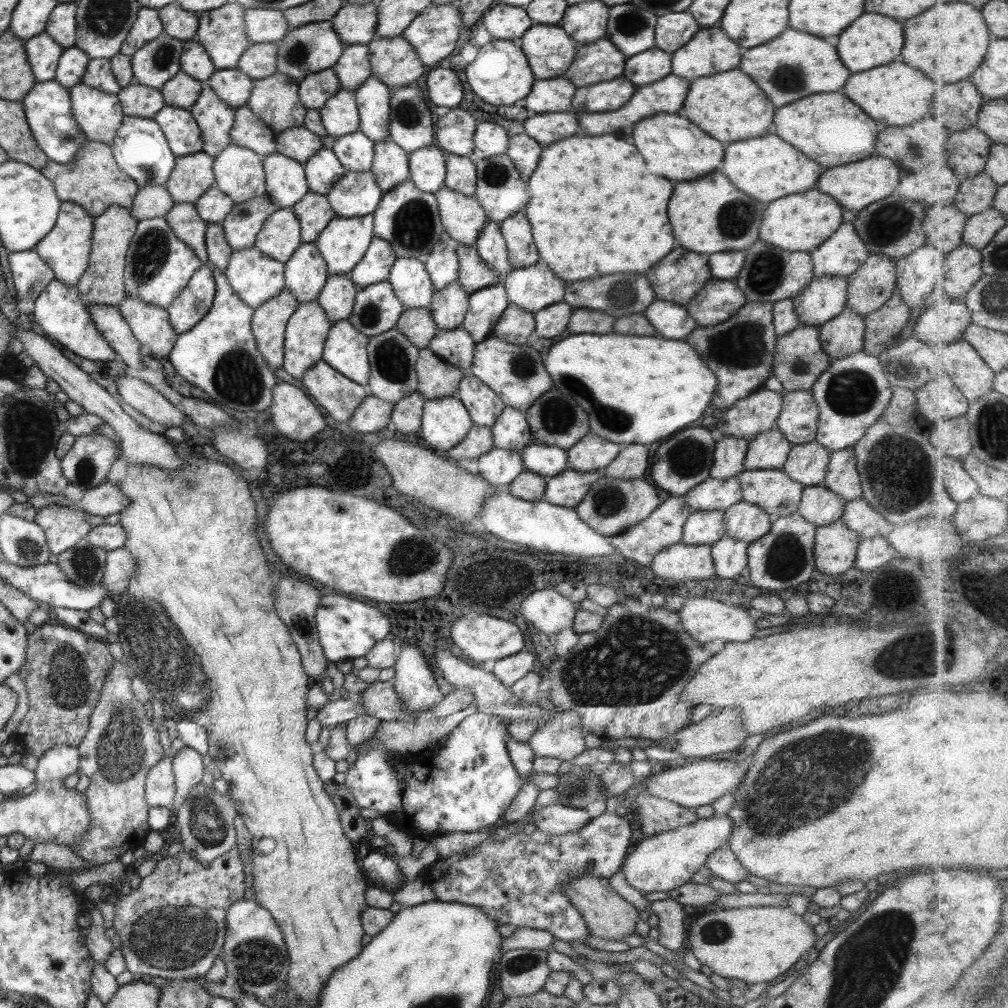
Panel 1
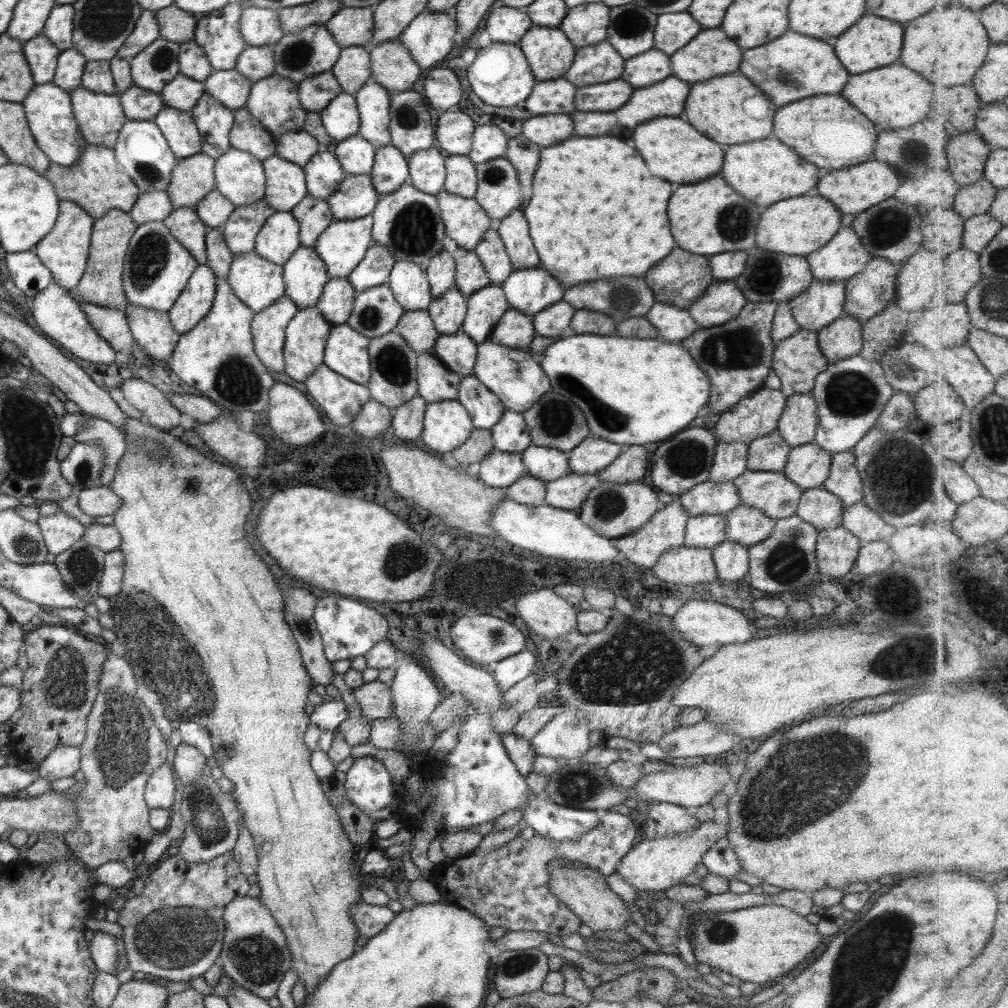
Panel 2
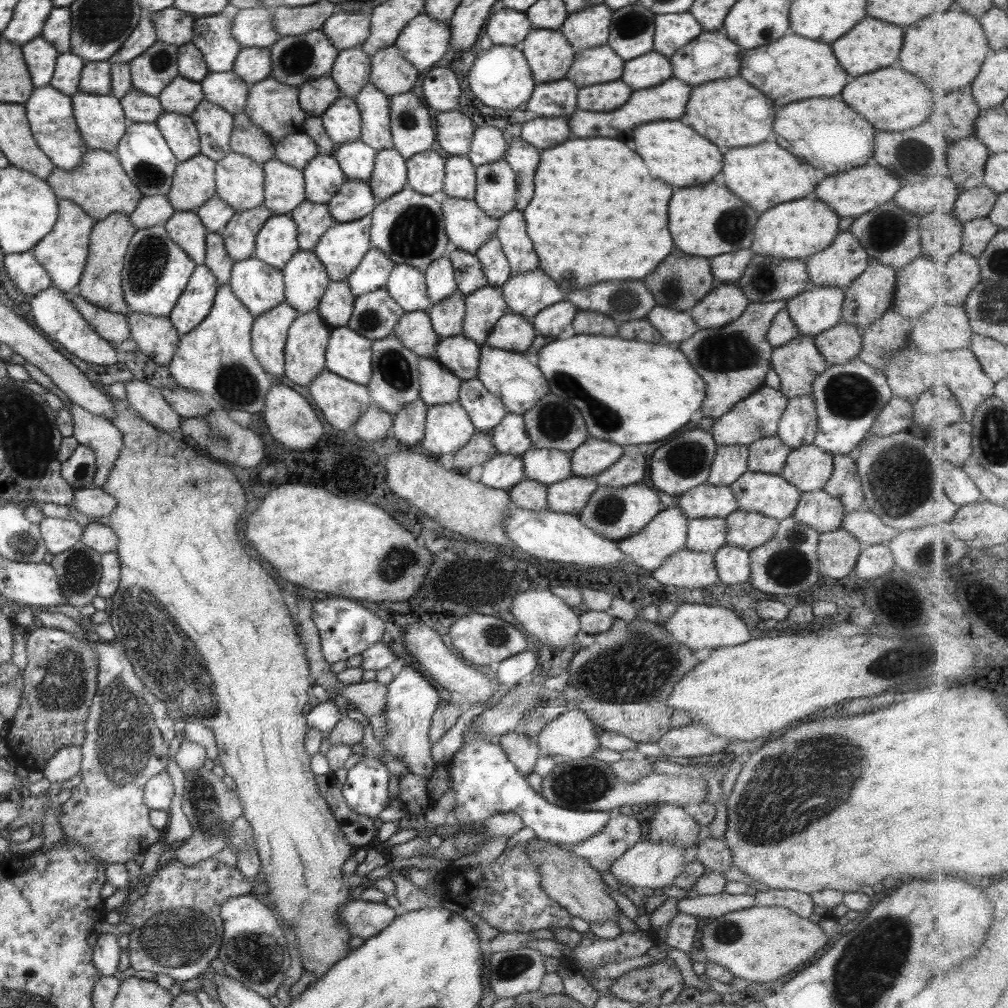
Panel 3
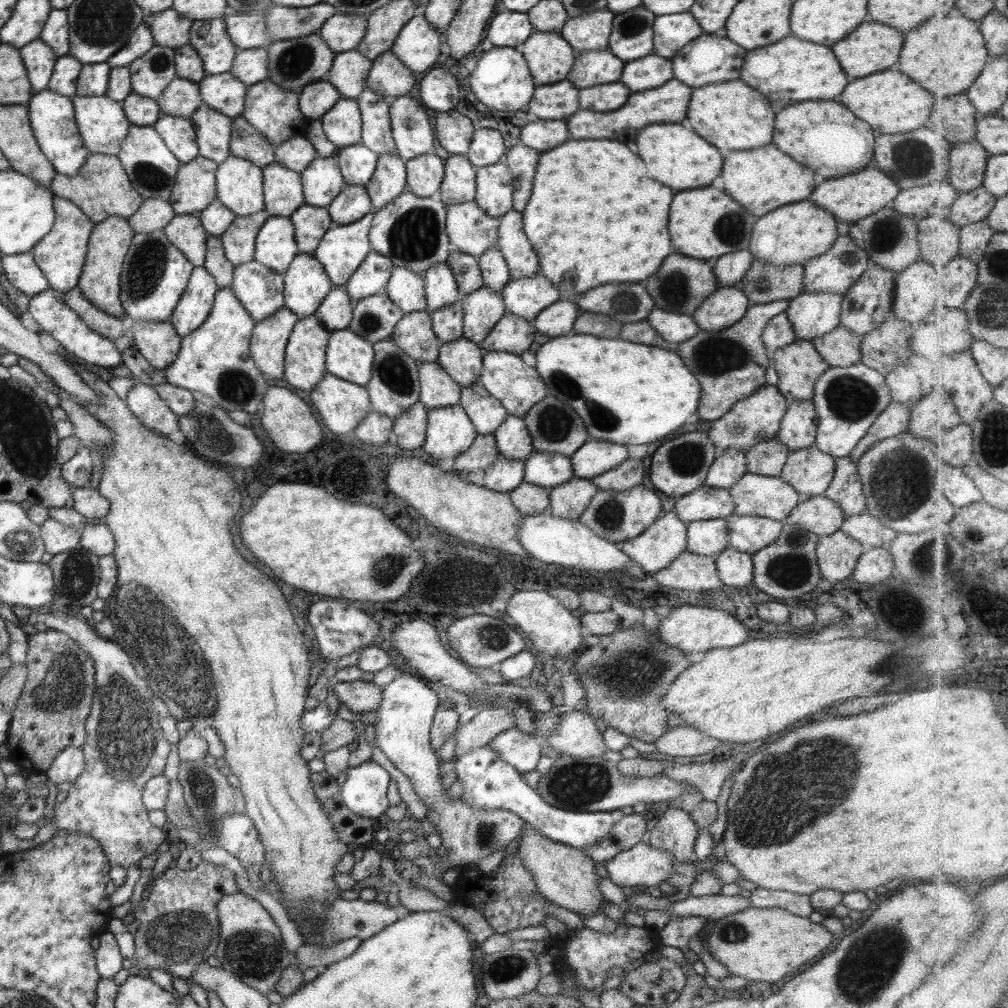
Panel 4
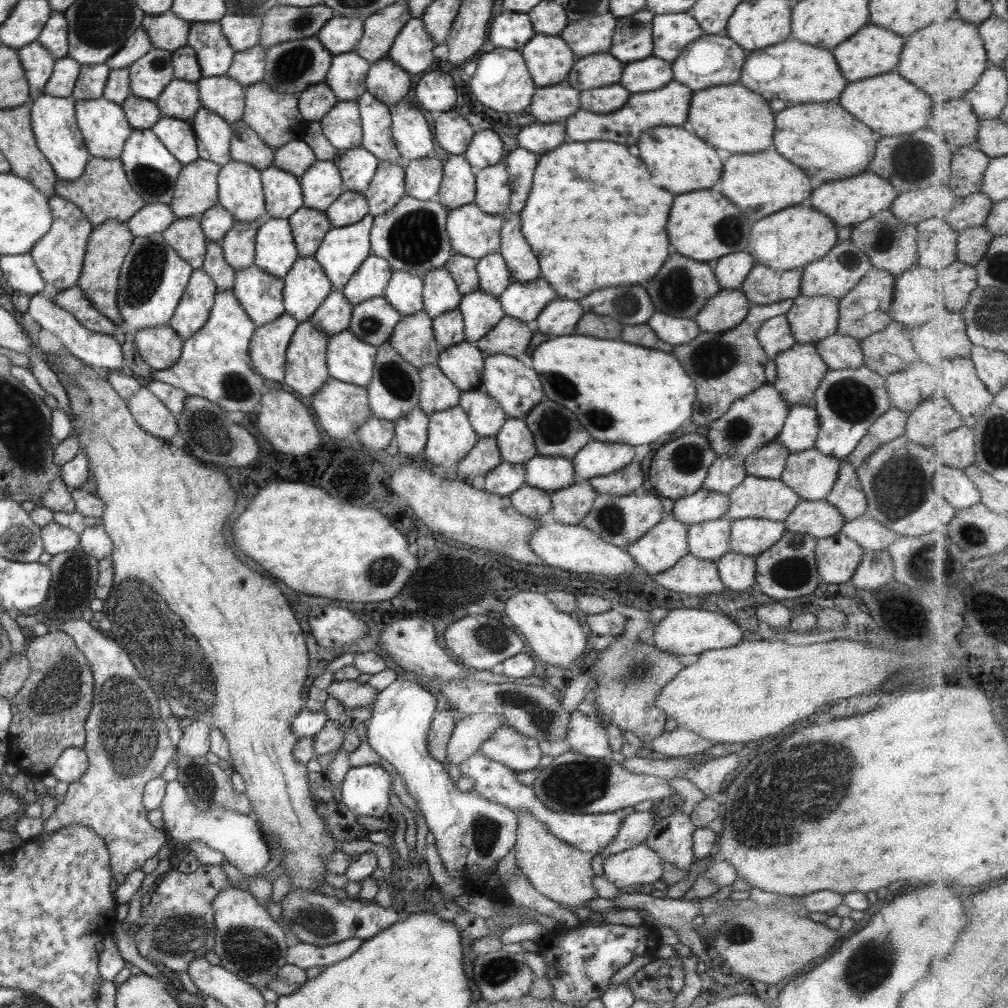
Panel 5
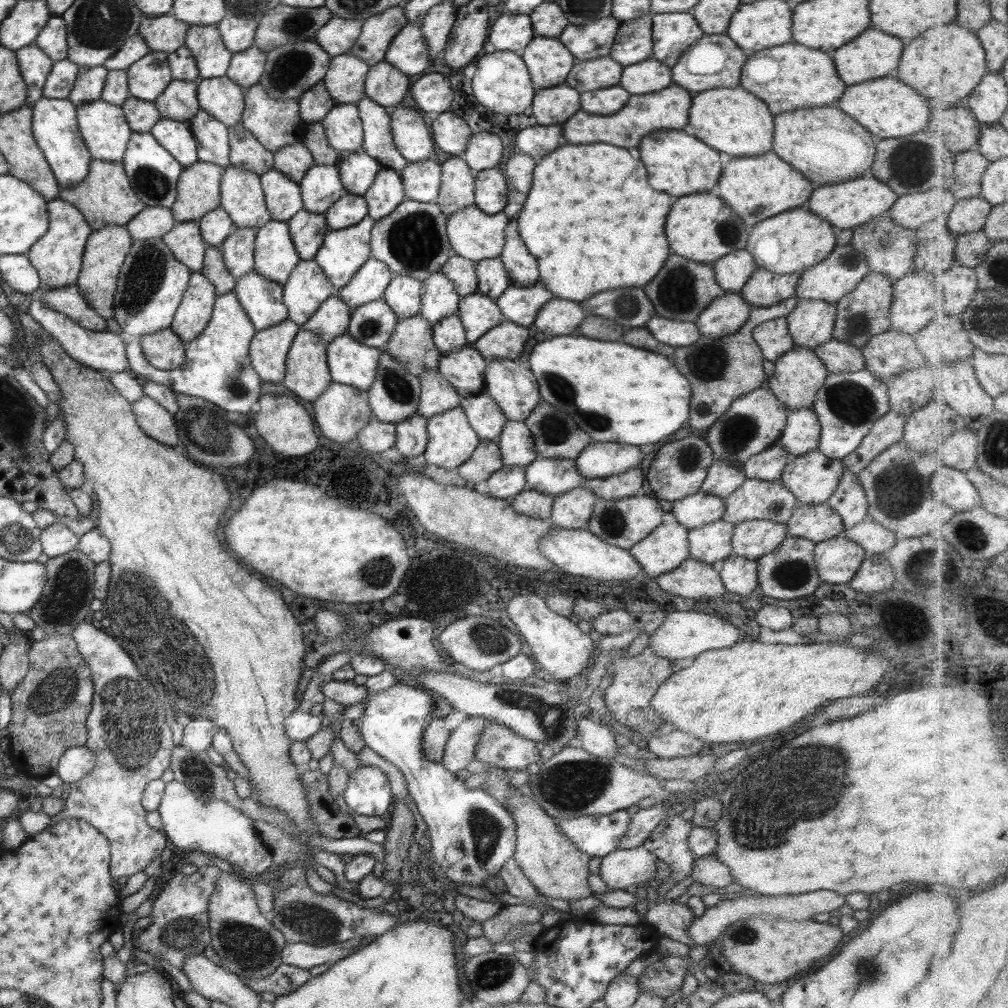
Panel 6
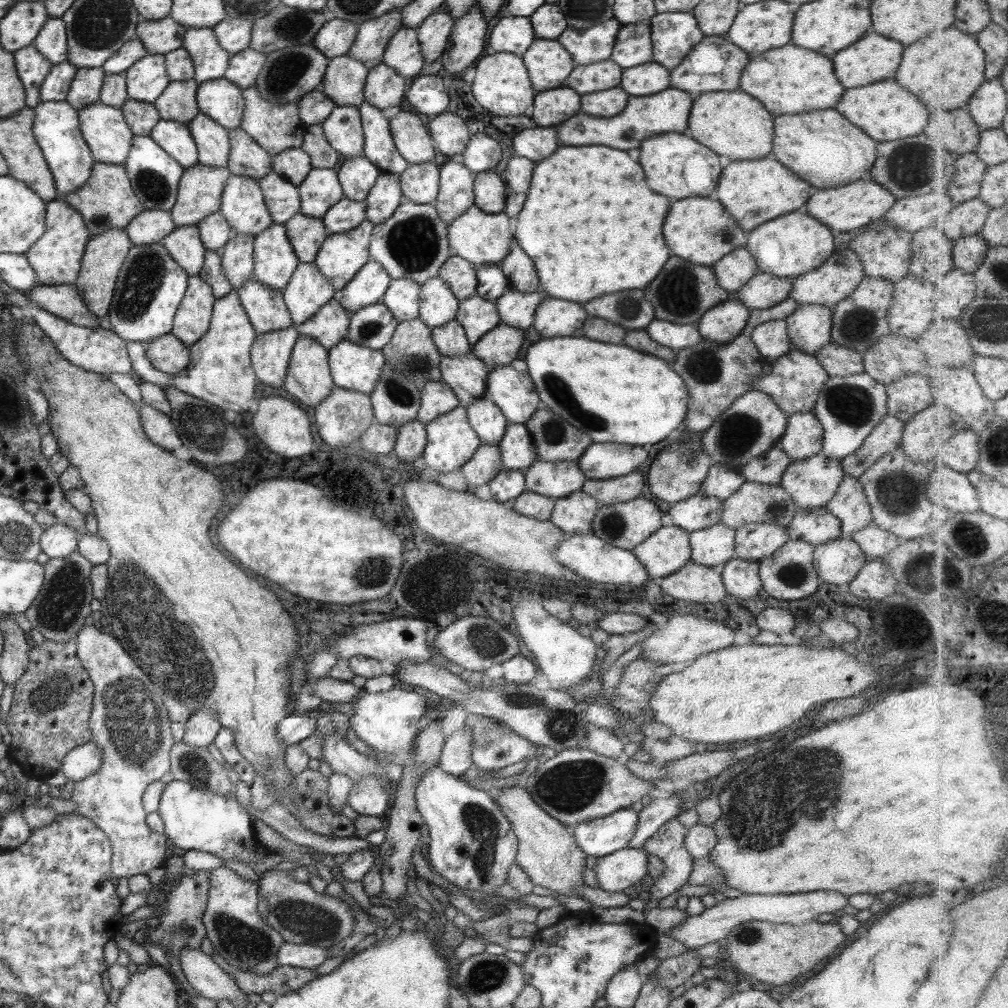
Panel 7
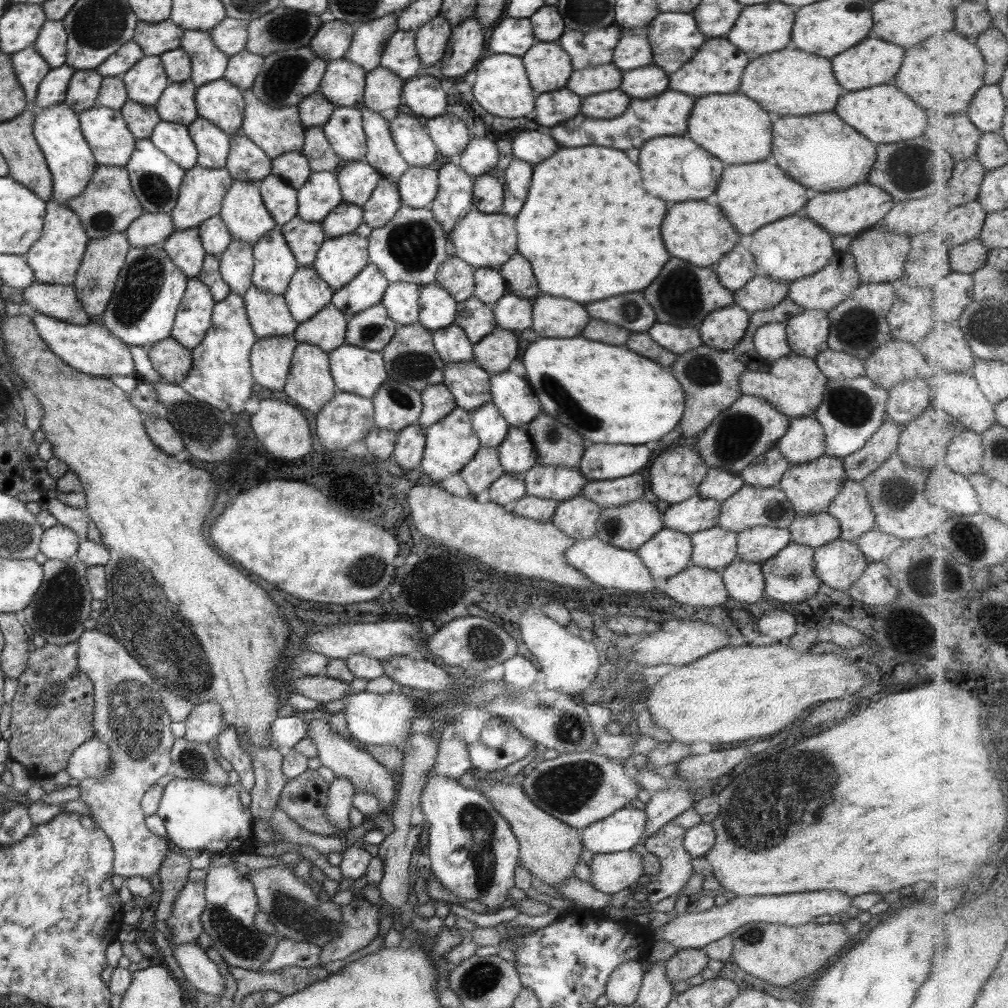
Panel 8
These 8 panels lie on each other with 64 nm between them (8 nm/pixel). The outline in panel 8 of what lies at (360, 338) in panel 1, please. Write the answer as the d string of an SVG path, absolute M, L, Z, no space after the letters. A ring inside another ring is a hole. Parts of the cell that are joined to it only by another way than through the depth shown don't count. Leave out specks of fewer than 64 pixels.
M343 344L328 352L328 363L336 390L369 400L387 379L380 351Z

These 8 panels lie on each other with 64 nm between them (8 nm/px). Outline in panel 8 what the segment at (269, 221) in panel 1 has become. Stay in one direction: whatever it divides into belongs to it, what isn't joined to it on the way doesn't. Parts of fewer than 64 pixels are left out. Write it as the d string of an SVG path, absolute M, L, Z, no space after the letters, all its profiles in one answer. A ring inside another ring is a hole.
M279 228L269 230L255 241L252 245L252 261L251 285L273 295L285 293L298 267Z

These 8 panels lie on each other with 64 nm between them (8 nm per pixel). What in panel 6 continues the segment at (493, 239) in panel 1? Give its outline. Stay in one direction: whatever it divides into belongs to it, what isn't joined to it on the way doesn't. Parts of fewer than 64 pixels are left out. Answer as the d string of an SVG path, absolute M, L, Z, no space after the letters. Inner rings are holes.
M499 257L476 262L477 292L496 299L511 284Z

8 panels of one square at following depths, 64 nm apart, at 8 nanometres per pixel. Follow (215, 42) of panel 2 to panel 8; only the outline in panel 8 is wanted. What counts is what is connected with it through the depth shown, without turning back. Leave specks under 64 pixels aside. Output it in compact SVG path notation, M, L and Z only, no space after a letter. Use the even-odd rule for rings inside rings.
M184 30L179 46L189 55L189 80L196 88L223 79L228 56L215 47L208 31Z

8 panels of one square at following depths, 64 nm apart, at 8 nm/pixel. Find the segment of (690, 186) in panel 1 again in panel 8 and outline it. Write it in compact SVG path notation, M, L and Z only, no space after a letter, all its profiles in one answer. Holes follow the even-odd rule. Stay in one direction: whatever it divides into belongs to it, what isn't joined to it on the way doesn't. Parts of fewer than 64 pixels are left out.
M689 200L673 204L673 208L665 214L665 220L661 222L661 238L671 256L681 258L693 266L712 268L721 260L721 256L727 254L739 242L739 233L717 205L703 200Z

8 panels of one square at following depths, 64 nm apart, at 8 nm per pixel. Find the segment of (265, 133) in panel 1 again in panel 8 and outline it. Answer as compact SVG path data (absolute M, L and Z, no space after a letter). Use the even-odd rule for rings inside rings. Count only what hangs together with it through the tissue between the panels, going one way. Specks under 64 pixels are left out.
M231 135L224 169L231 180L257 184L270 174L271 159L245 135Z

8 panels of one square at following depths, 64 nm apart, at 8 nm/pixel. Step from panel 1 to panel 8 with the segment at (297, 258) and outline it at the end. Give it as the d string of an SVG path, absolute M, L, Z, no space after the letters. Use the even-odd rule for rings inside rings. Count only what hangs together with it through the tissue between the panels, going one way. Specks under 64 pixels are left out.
M298 265L282 297L293 320L302 323L328 305L333 292L334 290L319 278L312 265Z

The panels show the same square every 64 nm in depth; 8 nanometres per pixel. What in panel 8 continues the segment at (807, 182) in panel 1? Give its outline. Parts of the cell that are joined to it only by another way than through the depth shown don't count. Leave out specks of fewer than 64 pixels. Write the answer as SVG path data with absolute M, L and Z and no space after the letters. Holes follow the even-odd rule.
M767 161L728 165L723 168L714 193L717 198L716 205L739 236L751 235L761 226L802 212L810 195L805 187L793 182L793 179L785 175L777 165L771 165Z

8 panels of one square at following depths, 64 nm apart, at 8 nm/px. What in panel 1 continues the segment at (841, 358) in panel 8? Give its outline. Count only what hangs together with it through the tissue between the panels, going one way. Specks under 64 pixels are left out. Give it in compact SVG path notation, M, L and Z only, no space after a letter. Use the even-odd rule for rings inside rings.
M844 307L837 316L818 327L821 349L830 360L859 352L863 348L863 332L863 317Z

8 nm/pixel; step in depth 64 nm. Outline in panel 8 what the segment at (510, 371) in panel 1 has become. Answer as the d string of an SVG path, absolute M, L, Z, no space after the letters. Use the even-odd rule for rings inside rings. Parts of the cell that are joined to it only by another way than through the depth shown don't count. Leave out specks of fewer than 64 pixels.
M503 371L489 377L491 403L509 427L524 428L541 412L525 376Z

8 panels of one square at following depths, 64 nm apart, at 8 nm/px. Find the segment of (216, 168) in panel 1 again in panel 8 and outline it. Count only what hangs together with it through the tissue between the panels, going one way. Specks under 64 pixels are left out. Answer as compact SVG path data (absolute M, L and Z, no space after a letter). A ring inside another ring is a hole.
M249 181L231 182L218 215L232 240L245 243L255 244L269 230L277 228L263 205L257 185Z

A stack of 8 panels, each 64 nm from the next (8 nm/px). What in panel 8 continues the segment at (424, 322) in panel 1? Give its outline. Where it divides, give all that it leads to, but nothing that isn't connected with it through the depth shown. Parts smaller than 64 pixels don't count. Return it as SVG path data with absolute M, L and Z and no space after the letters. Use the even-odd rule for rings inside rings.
M418 322L398 325L389 343L380 352L387 378L413 390L421 392L427 385L436 385L443 380L444 363L434 349L431 333Z

